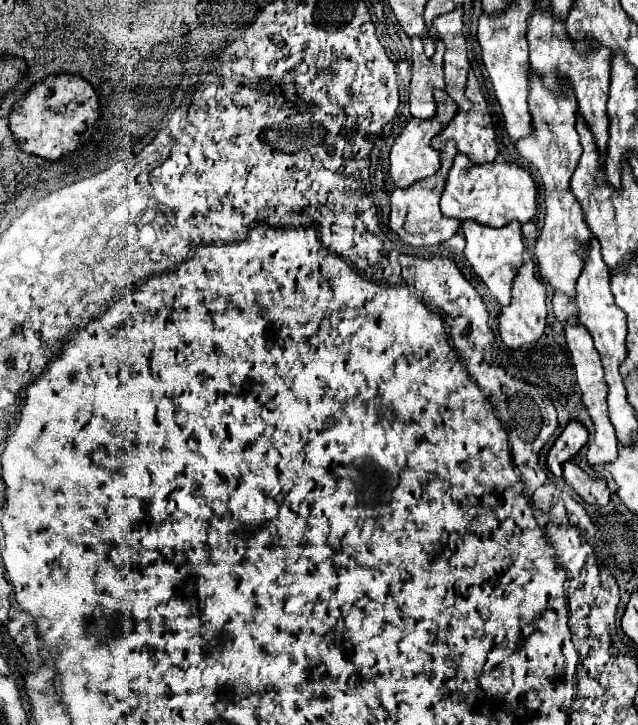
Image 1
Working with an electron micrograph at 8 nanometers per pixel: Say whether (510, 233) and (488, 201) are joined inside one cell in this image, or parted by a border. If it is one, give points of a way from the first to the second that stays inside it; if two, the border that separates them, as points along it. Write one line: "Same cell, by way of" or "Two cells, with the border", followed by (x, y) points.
Two cells, with the border (462, 221), (477, 220), (478, 223), (492, 226), (493, 228), (501, 228), (501, 226), (513, 222), (513, 220), (520, 222), (522, 225)

